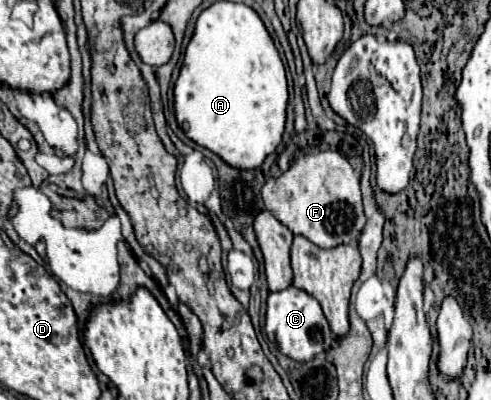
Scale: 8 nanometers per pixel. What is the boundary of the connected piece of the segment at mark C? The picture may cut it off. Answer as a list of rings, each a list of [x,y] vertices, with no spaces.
[[[293,285],[283,291],[269,293],[265,333],[273,343],[277,343],[277,347],[283,355],[287,355],[299,363],[307,363],[315,355],[327,351],[327,347],[331,347],[331,343],[335,339],[325,315],[323,315],[321,305],[309,293],[305,293]]]

